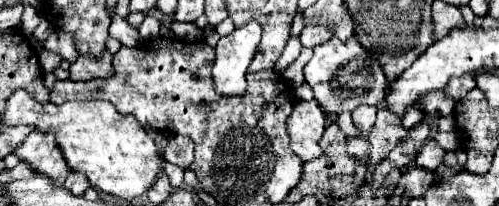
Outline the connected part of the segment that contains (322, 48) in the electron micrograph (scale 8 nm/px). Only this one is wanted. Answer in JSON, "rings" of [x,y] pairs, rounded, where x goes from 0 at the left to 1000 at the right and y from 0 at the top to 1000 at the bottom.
{"rings":[[[705,175],[693,204],[665,184],[629,233],[625,291],[609,320],[613,398],[621,408],[633,495],[657,544],[709,534],[709,485],[721,505],[762,505],[774,476],[774,379],[745,262],[737,262]]]}

